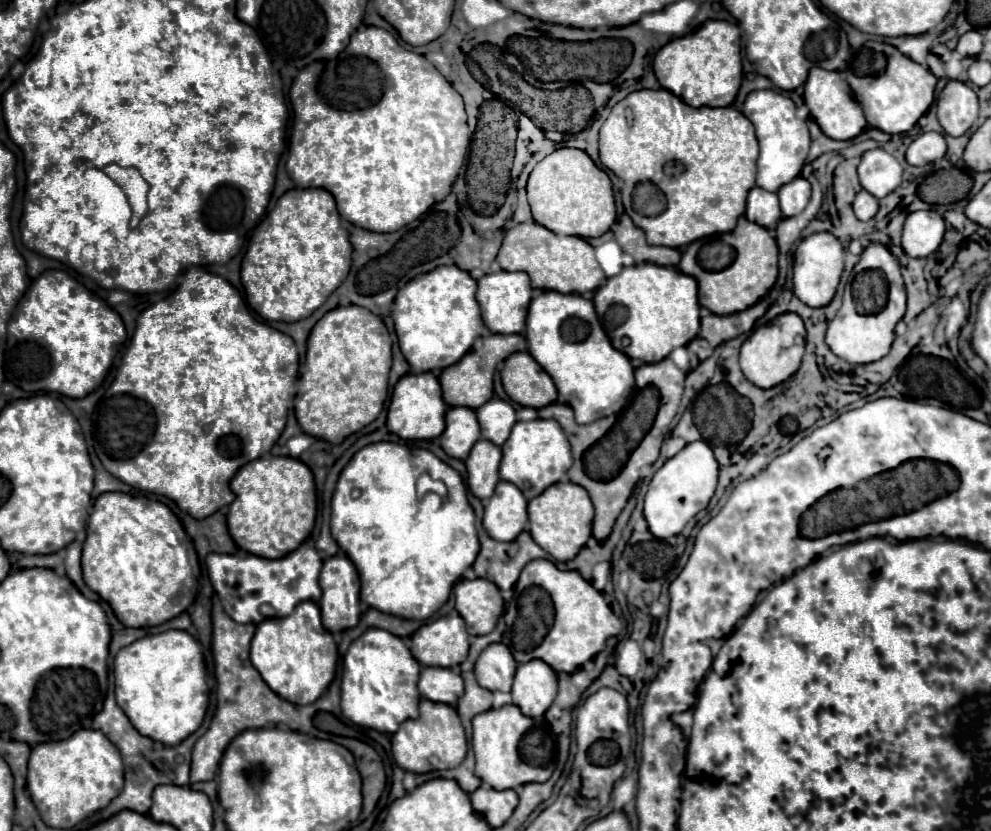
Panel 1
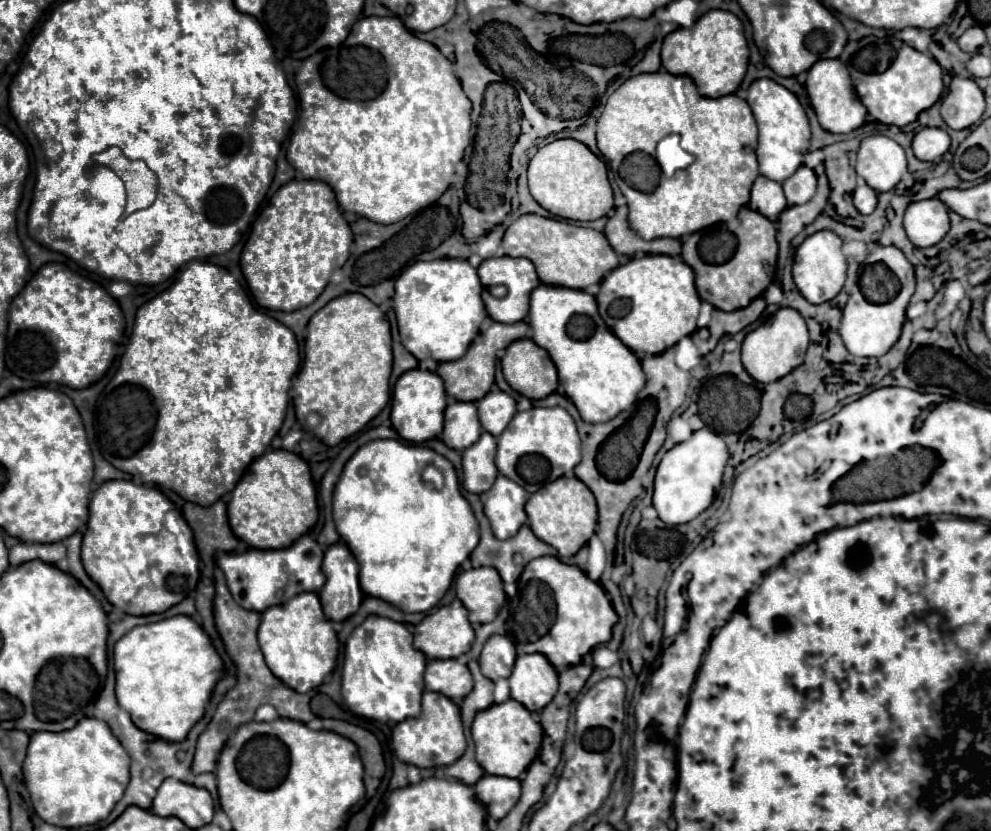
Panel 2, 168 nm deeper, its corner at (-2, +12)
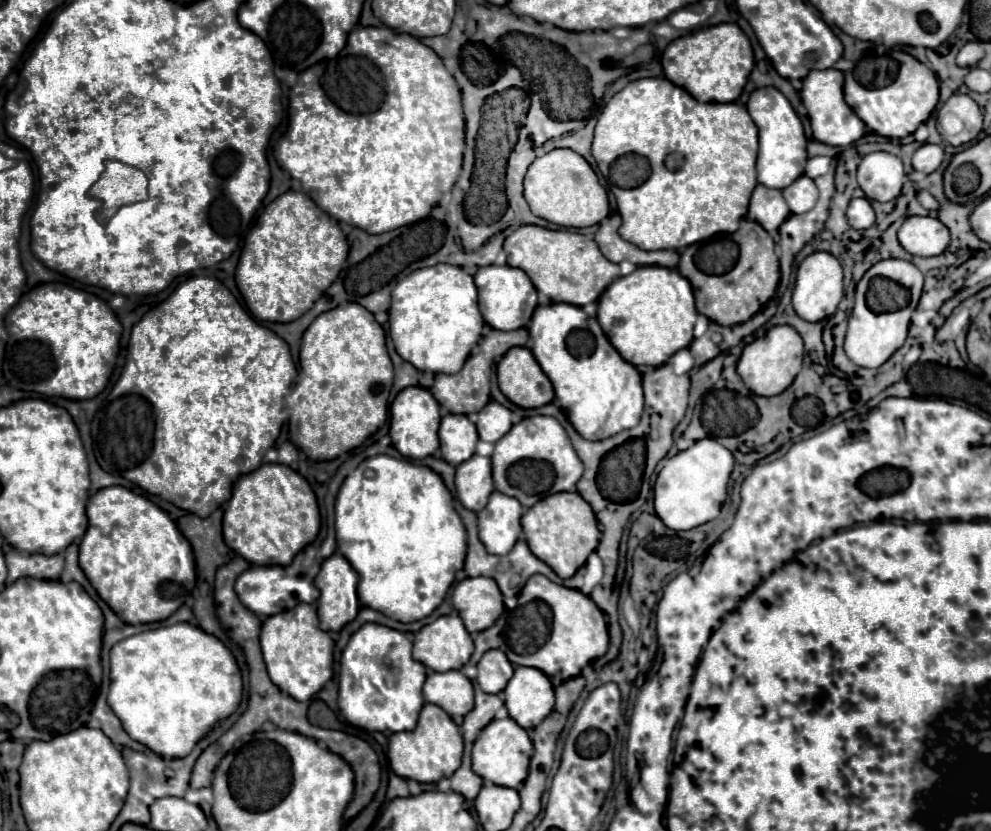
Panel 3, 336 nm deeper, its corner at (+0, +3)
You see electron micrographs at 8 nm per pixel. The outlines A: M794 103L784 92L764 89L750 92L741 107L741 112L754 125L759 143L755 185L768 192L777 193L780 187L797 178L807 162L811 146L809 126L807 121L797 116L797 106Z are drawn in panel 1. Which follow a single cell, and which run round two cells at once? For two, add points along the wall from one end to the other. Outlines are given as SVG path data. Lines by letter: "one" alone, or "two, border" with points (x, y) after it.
A: one

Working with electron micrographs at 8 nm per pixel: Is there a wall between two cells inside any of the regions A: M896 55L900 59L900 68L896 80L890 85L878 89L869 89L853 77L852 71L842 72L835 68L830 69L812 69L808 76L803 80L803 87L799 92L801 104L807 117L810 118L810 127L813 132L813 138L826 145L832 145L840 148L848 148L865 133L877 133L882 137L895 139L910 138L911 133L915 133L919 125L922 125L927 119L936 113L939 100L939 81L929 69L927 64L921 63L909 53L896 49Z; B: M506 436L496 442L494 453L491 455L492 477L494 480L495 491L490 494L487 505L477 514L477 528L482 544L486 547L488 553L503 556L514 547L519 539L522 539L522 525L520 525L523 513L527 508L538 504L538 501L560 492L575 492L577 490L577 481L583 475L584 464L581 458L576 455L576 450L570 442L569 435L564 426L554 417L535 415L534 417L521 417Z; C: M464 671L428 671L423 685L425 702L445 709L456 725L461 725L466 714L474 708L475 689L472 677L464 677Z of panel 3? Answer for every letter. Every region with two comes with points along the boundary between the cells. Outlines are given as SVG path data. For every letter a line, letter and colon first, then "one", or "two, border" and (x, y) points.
A: two, border (844, 72), (843, 100), (862, 121), (867, 131)
B: two, border (495, 490), (503, 492), (508, 496), (513, 496), (525, 509)
C: one

